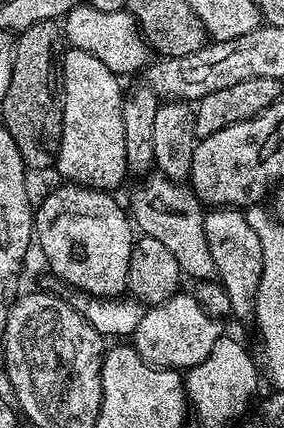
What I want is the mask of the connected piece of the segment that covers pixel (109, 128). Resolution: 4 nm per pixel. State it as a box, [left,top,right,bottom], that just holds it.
[55,49,128,191]

